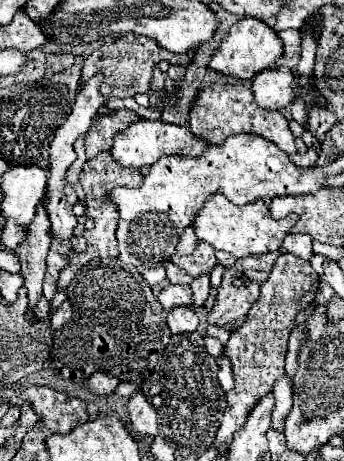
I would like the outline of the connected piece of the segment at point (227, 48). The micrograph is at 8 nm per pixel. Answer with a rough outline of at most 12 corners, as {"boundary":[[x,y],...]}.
{"boundary":[[242,18],[208,68],[250,80],[282,56],[278,34]]}

